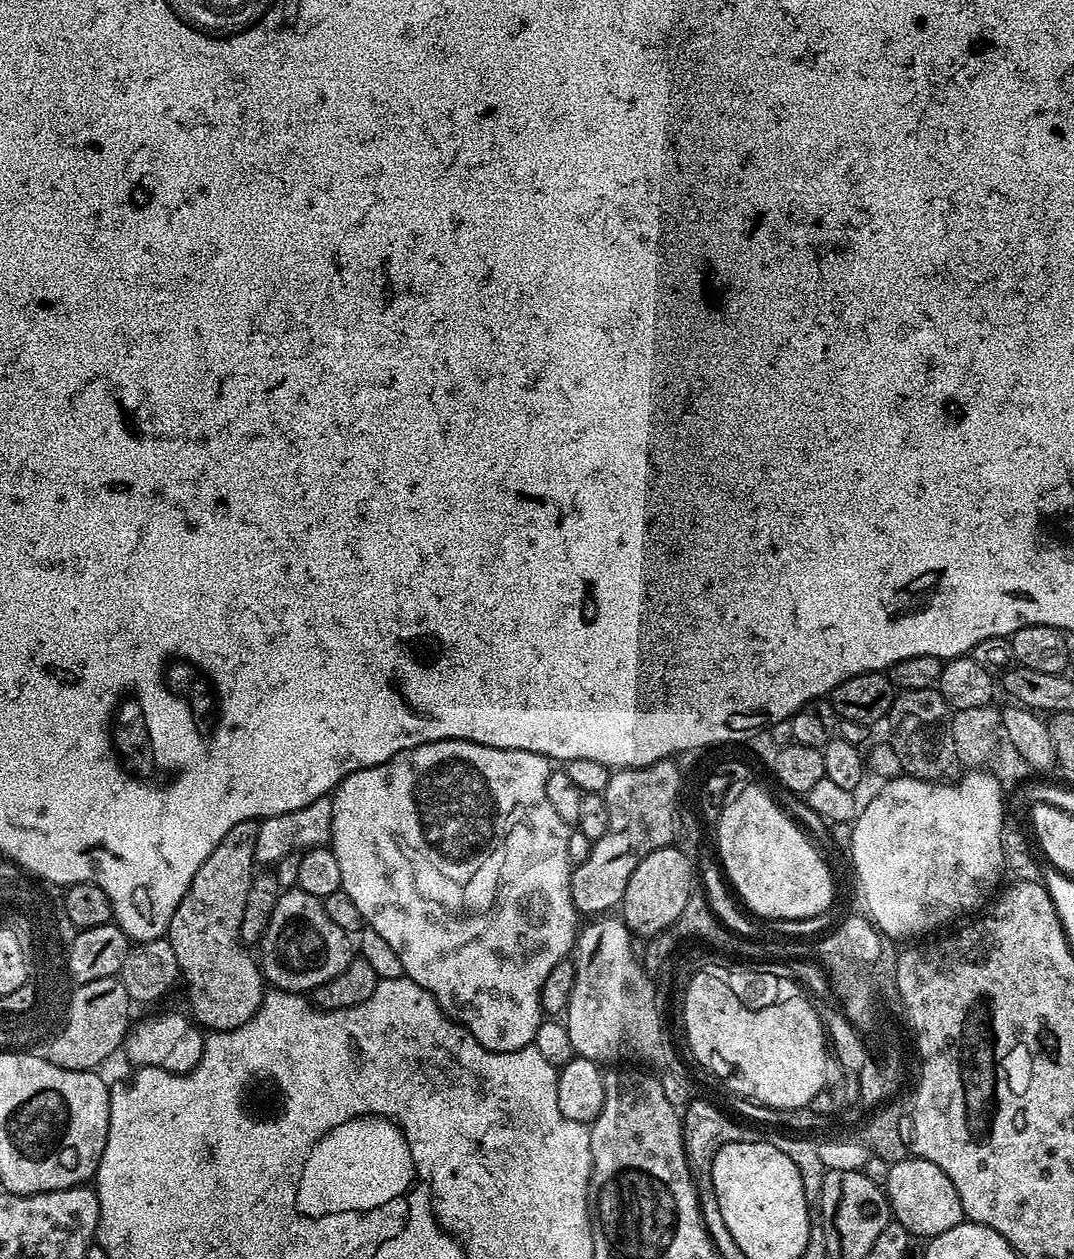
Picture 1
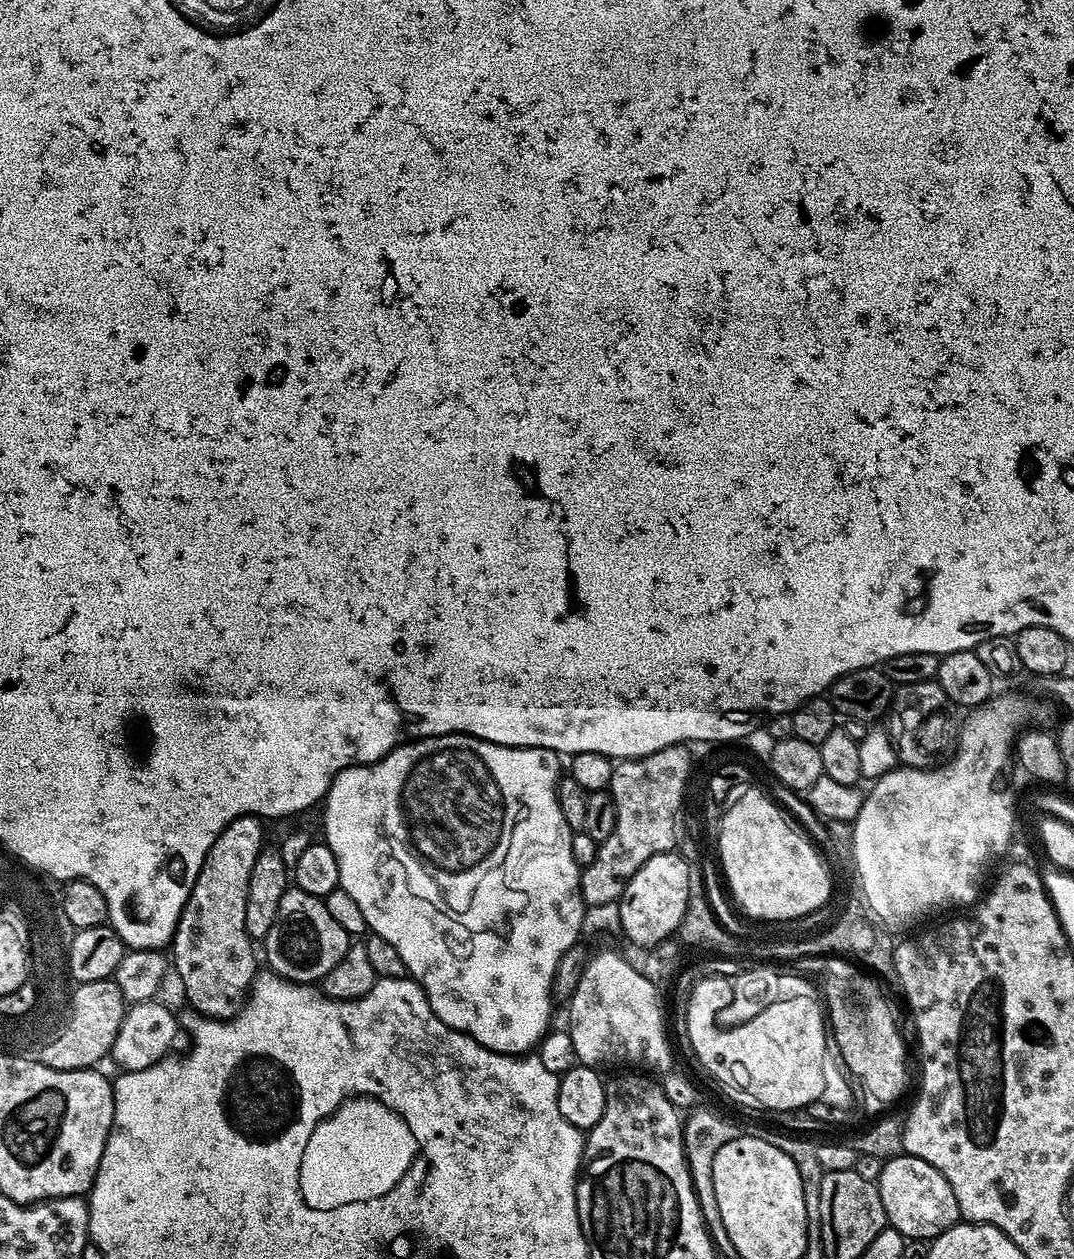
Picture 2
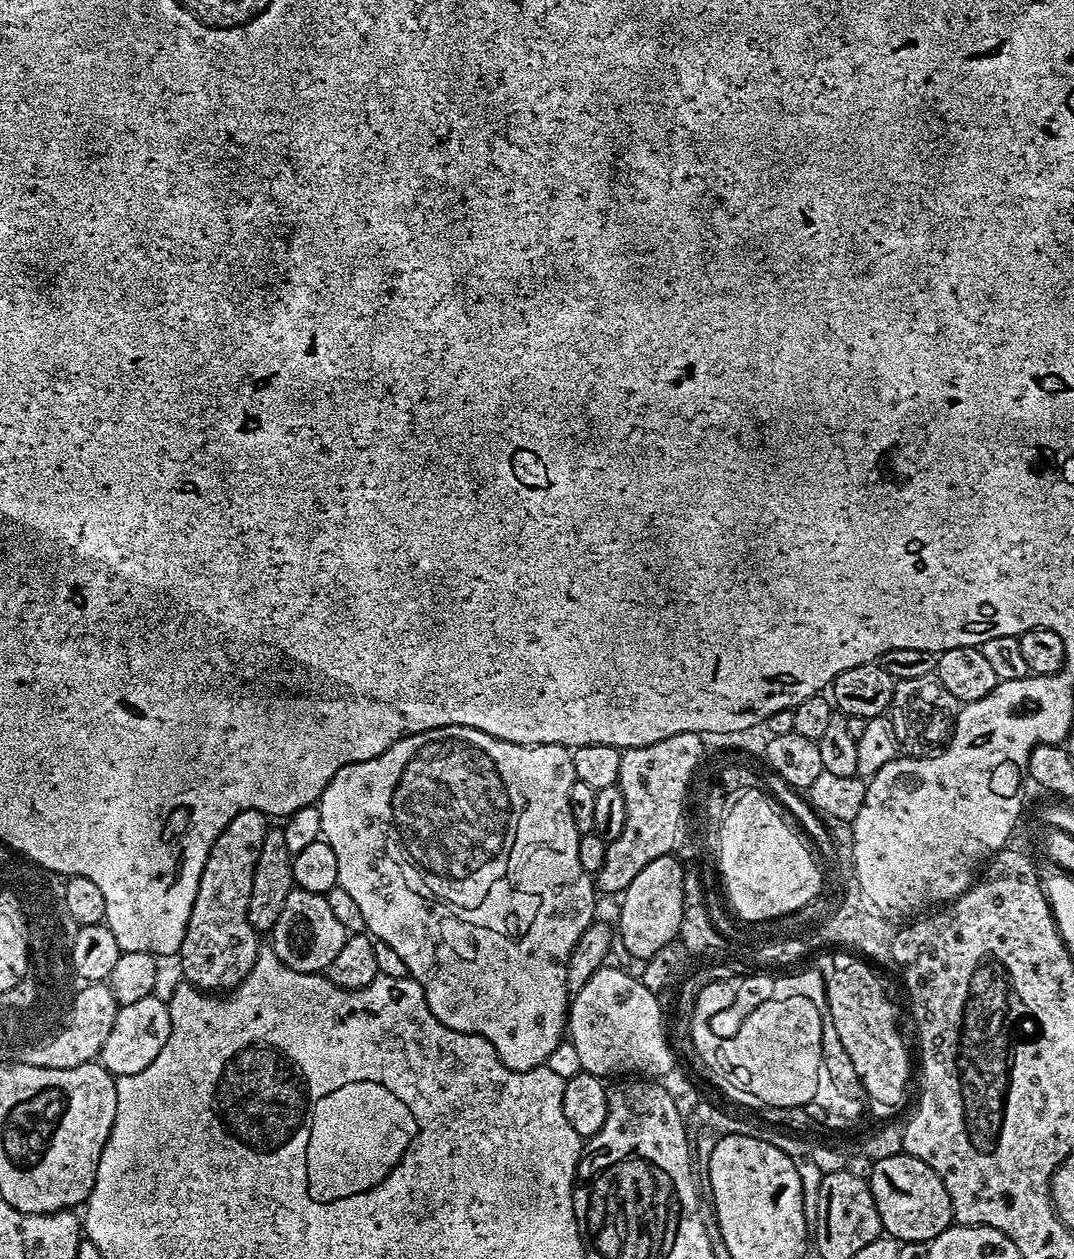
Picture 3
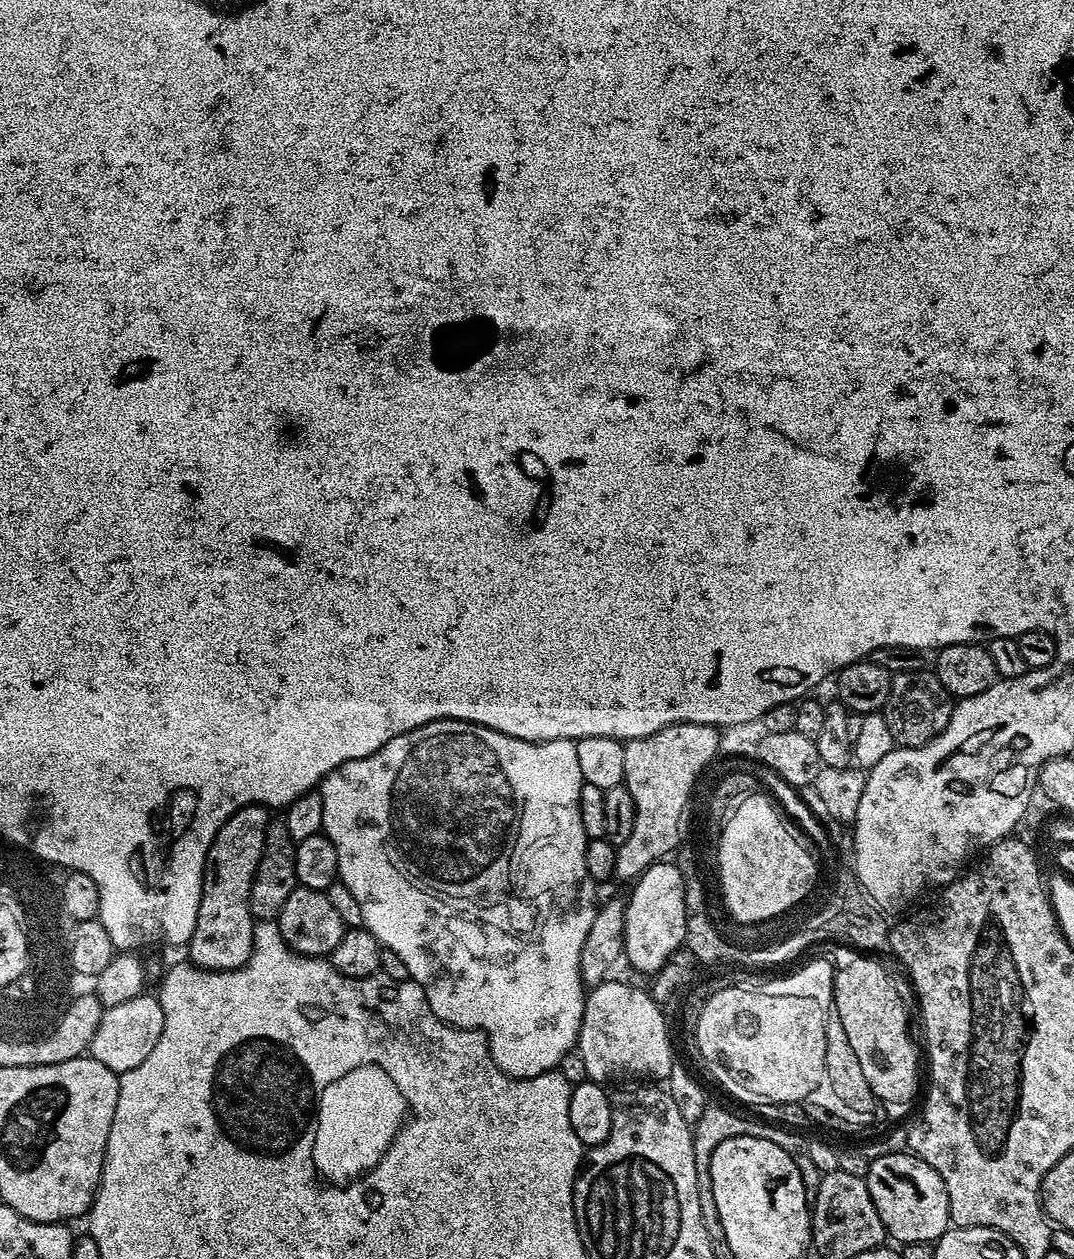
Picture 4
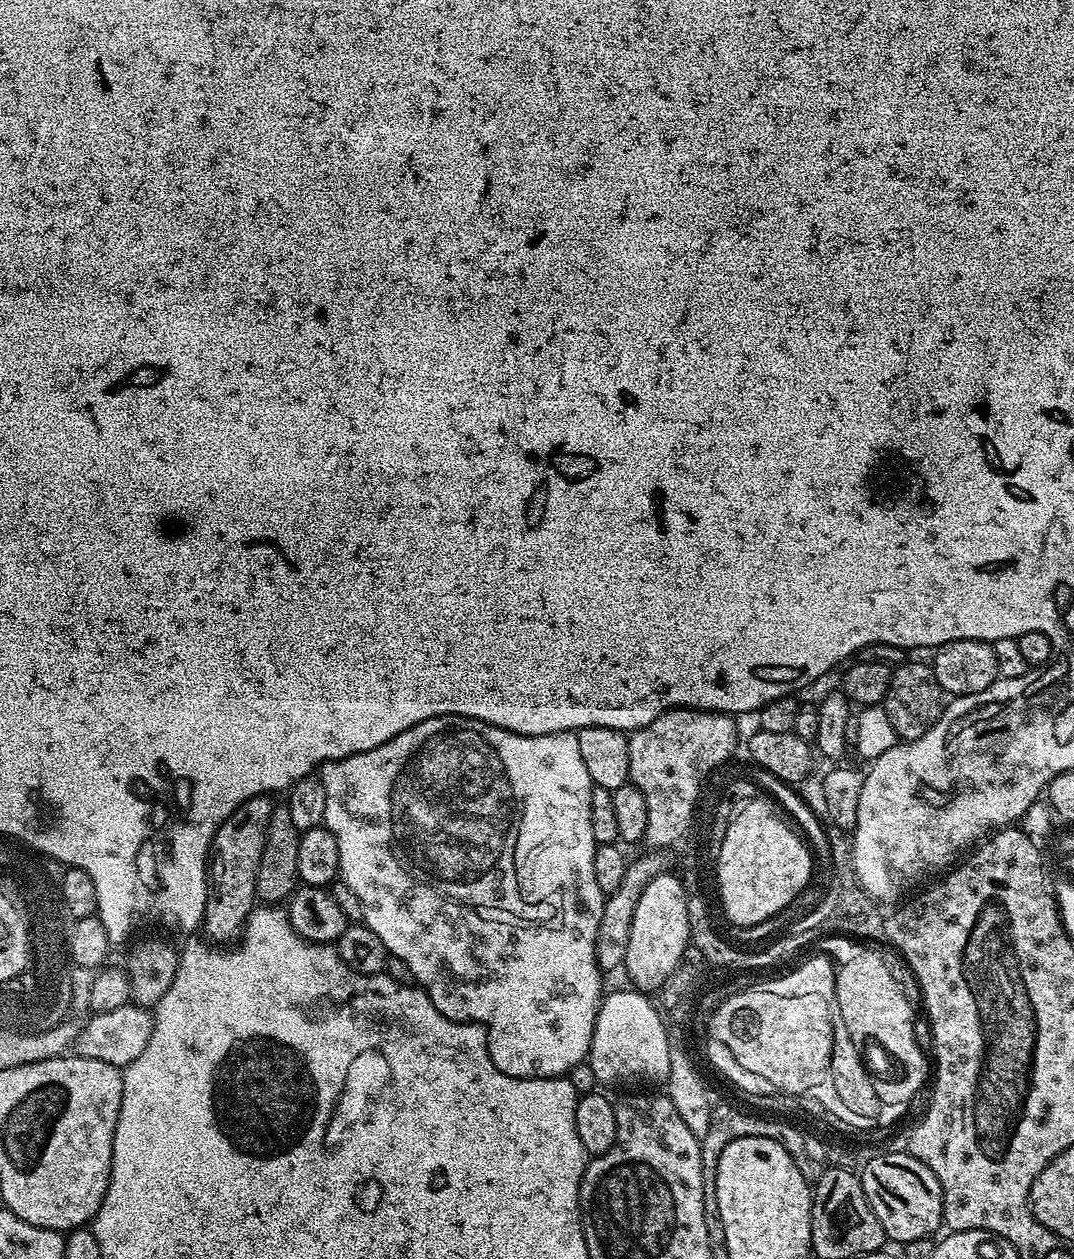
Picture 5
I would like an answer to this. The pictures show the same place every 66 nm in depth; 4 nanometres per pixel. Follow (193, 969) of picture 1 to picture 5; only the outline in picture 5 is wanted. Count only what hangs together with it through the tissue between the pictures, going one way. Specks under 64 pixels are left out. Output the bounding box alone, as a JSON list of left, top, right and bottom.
[202,795,274,945]

